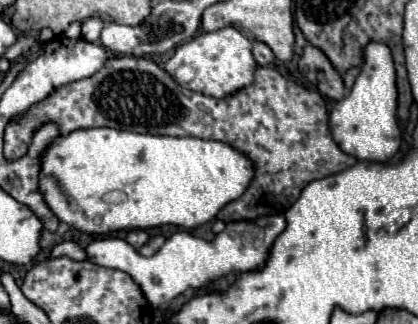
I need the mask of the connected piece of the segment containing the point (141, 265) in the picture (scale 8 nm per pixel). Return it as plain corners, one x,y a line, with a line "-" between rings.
266,216
254,222
230,222
226,228
228,230
216,234
212,242
196,238
188,232
176,232
164,242
164,246
152,258
140,256
122,238
96,238
94,242
88,244
86,254
88,260
98,266
118,268
122,272
128,272
134,278
134,282
140,286
152,308
158,308
180,296
188,286
200,288
228,272
246,272
260,268
262,262
266,262
266,254
274,238
286,228
286,220
282,216
278,218

